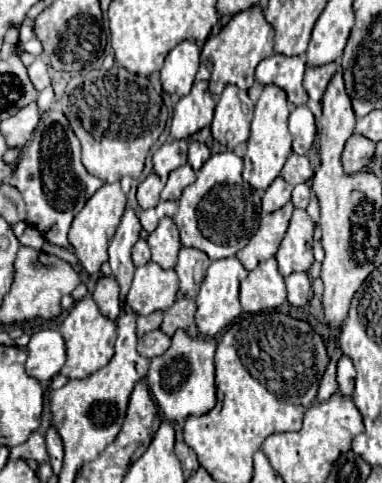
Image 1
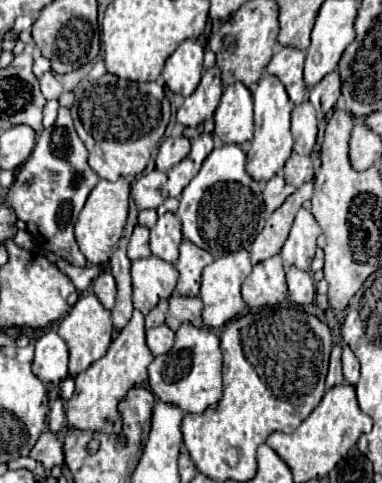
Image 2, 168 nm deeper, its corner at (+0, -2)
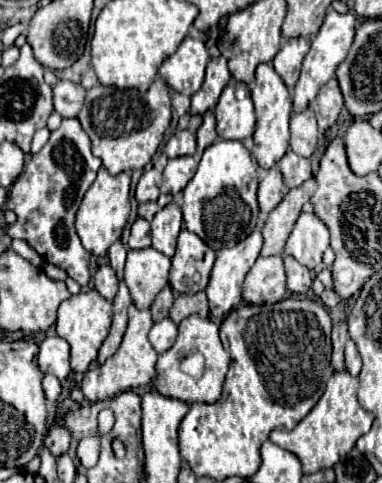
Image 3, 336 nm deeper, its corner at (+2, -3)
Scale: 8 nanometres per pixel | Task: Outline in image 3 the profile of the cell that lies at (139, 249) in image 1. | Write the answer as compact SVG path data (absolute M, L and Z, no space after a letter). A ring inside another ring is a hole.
M137 219L131 227L129 237L129 249L147 249L151 247L151 235L149 235L149 223L145 219Z

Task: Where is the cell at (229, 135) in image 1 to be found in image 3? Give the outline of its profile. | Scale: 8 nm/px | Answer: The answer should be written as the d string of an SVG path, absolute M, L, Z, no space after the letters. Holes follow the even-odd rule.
M229 81L215 107L217 133L221 139L243 141L255 131L255 113L249 87L241 81Z

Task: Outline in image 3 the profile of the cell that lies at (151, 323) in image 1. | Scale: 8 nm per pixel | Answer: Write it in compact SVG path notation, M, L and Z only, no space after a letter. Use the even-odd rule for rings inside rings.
M165 287L155 297L155 301L151 305L151 317L153 317L153 321L163 321L169 315L171 305L173 305L173 293L171 293L171 287Z

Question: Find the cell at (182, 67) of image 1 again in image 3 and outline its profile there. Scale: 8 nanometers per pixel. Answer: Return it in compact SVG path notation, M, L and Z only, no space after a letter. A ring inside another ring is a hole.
M185 37L179 49L159 67L159 77L175 91L193 95L203 85L207 61L205 43L199 37Z

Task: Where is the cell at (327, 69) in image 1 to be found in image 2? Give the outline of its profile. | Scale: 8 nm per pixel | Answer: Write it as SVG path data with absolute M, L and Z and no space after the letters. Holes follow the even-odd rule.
M337 72L327 74L317 86L309 88L309 100L313 104L313 108L317 110L319 118L329 118L329 114L333 112L339 96L341 96L341 80Z

